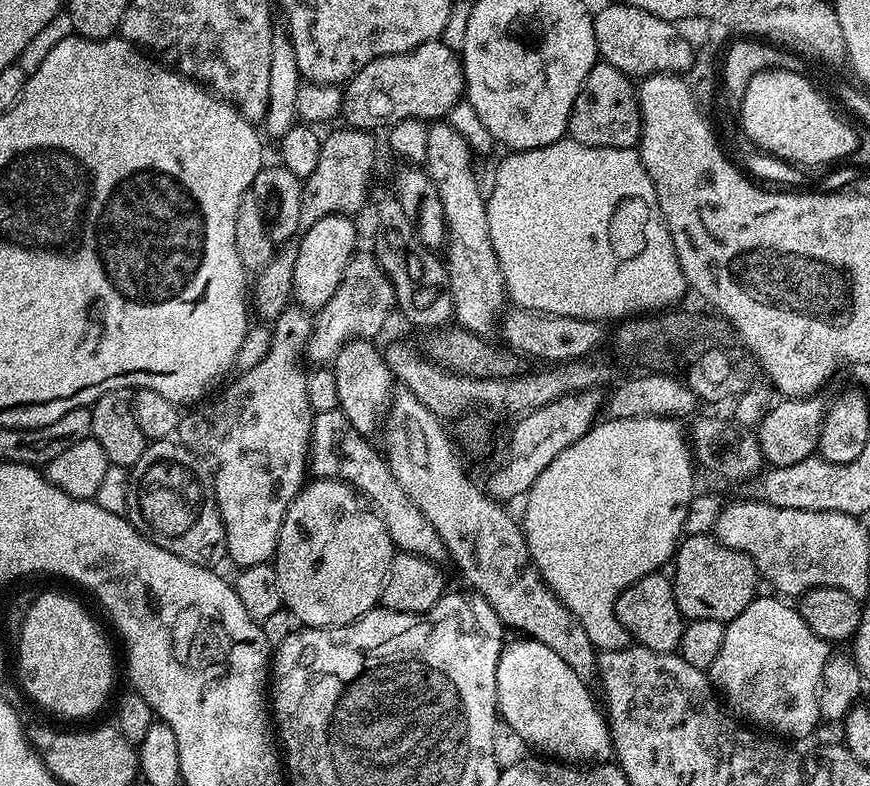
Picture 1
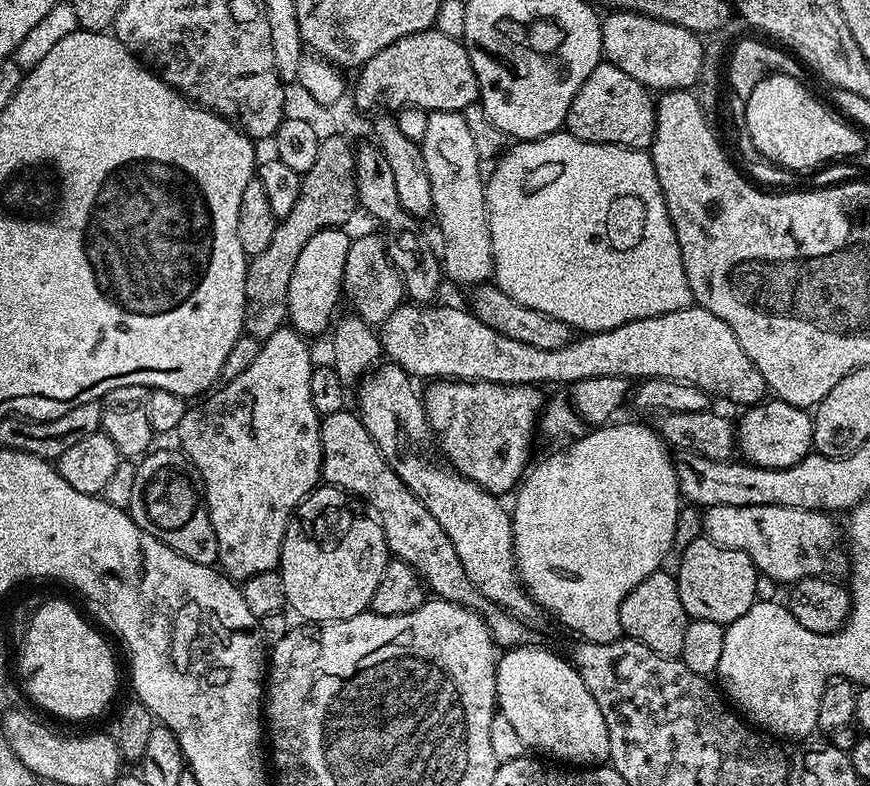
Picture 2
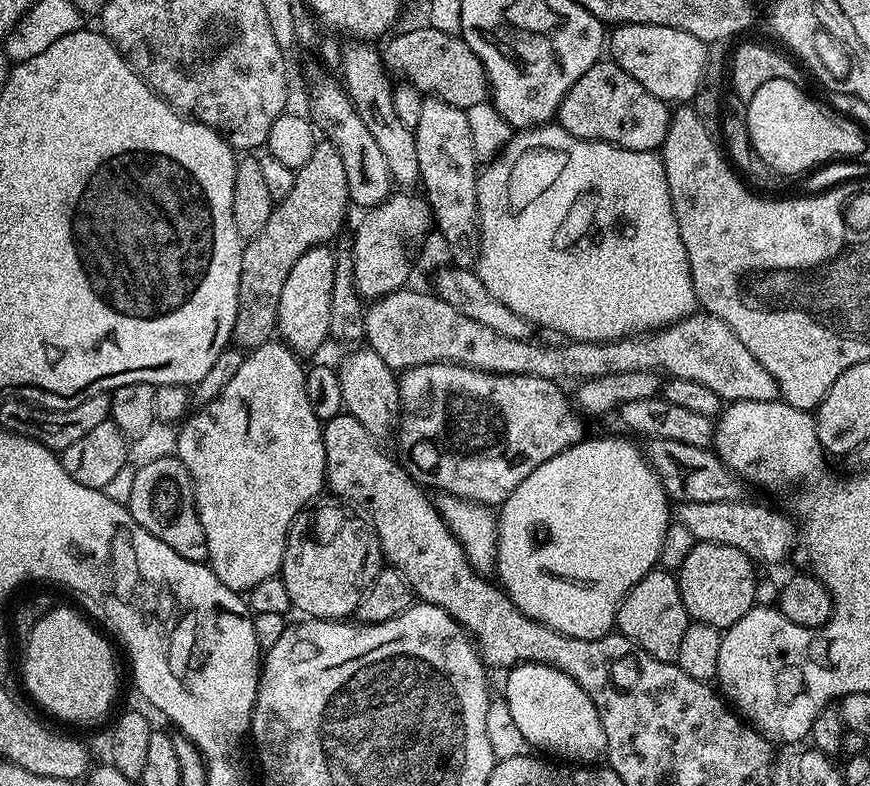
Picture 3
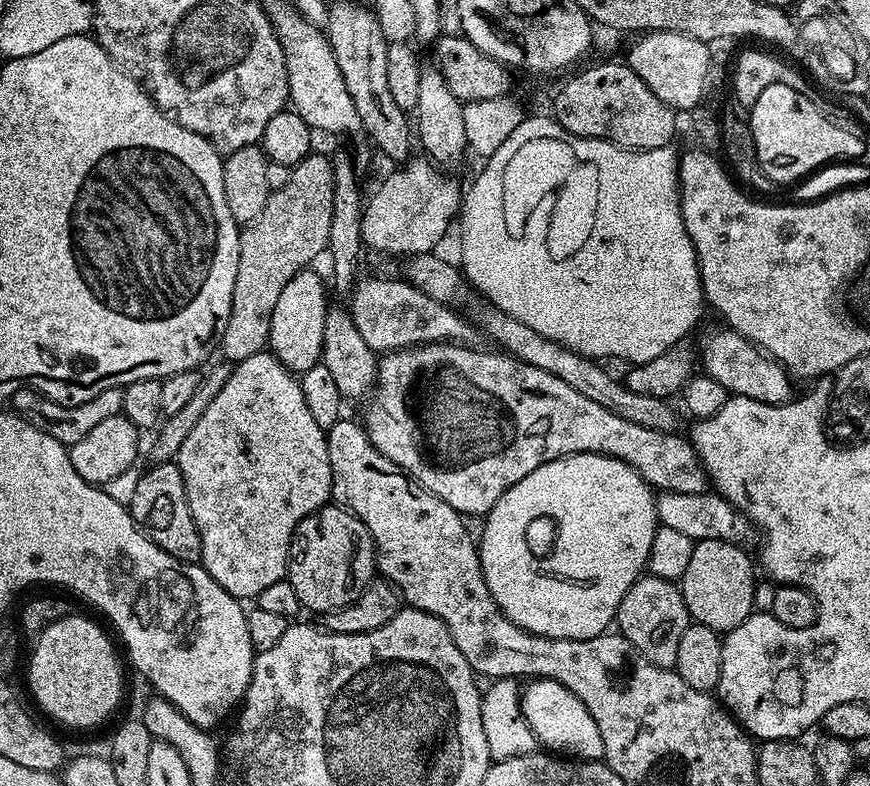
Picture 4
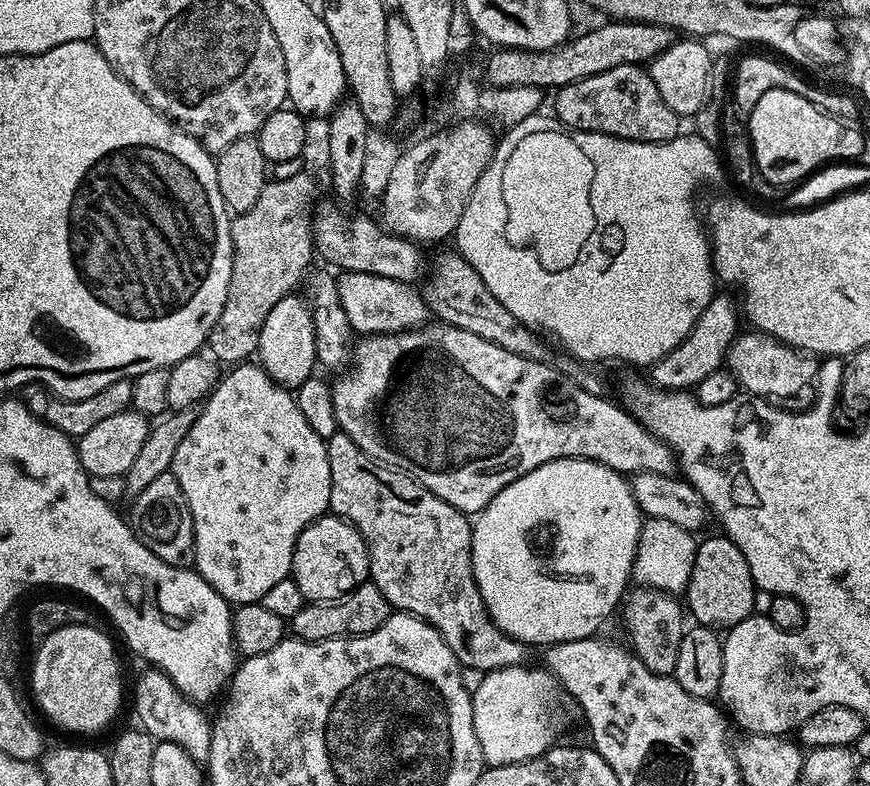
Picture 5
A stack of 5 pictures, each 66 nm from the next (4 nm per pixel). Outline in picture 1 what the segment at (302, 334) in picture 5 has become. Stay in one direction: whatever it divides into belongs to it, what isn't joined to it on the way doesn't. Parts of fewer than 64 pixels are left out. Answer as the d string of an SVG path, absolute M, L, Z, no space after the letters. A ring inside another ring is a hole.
M327 216L318 218L318 222L303 229L296 244L292 294L295 303L309 313L319 312L330 298L334 298L334 290L338 290L342 274L346 274L346 266L357 255L356 222L350 216Z

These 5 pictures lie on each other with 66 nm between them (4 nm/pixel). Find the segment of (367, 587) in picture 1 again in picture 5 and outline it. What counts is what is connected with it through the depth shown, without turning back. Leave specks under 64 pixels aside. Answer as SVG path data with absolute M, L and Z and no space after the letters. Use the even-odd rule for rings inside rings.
M319 516L298 538L292 559L291 579L298 582L305 601L337 600L369 579L368 547L353 524L340 516Z

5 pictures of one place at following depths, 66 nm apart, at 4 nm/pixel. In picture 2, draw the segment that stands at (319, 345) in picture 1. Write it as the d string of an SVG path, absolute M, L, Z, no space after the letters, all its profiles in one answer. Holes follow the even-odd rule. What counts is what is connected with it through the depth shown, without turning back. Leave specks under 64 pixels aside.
M360 236L352 240L346 254L344 271L343 299L355 315L360 316L371 326L379 326L399 304L405 303L404 284L400 281L398 270L390 262L383 239L376 236Z

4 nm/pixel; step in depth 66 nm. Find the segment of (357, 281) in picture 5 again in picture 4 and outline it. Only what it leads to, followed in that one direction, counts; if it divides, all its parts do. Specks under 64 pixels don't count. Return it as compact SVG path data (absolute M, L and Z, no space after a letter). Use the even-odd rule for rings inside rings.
M400 278L400 280L361 279L351 292L350 302L352 302L350 311L354 326L358 330L358 334L362 334L362 338L366 338L366 346L370 346L373 353L376 354L396 352L400 348L412 348L415 344L443 344L447 342L472 346L477 343L477 329L471 323L468 325L456 313L459 311L455 307L443 304L426 294L422 294L422 290L418 290L404 278Z

